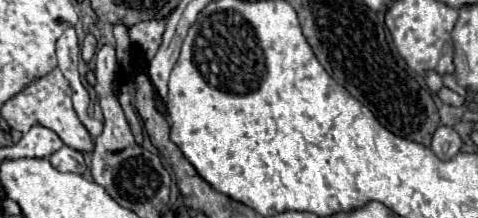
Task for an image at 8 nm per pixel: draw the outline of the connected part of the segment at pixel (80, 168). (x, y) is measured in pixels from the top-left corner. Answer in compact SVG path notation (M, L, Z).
M63 145L57 153L51 155L51 163L55 169L59 171L71 171L71 173L83 173L85 171L85 161L83 161L83 153Z

